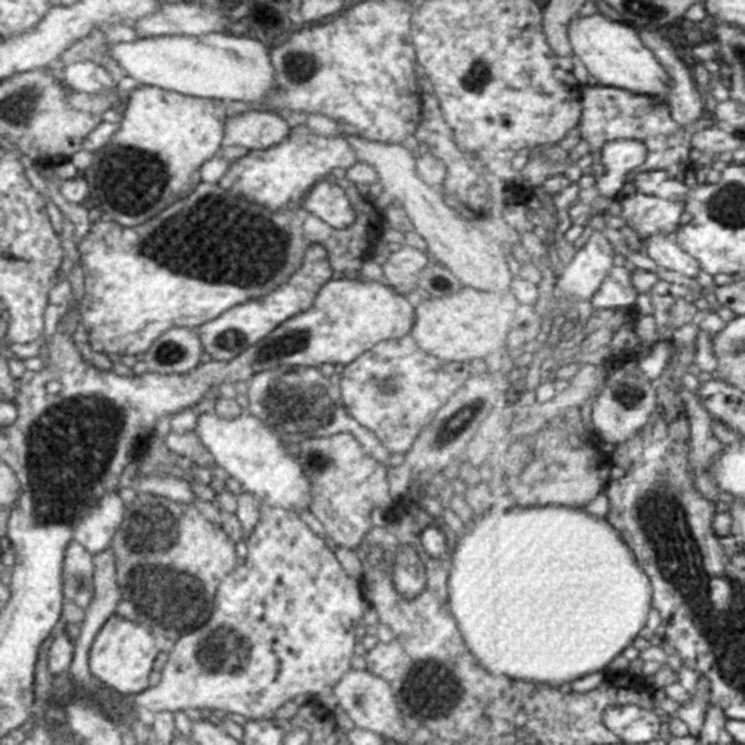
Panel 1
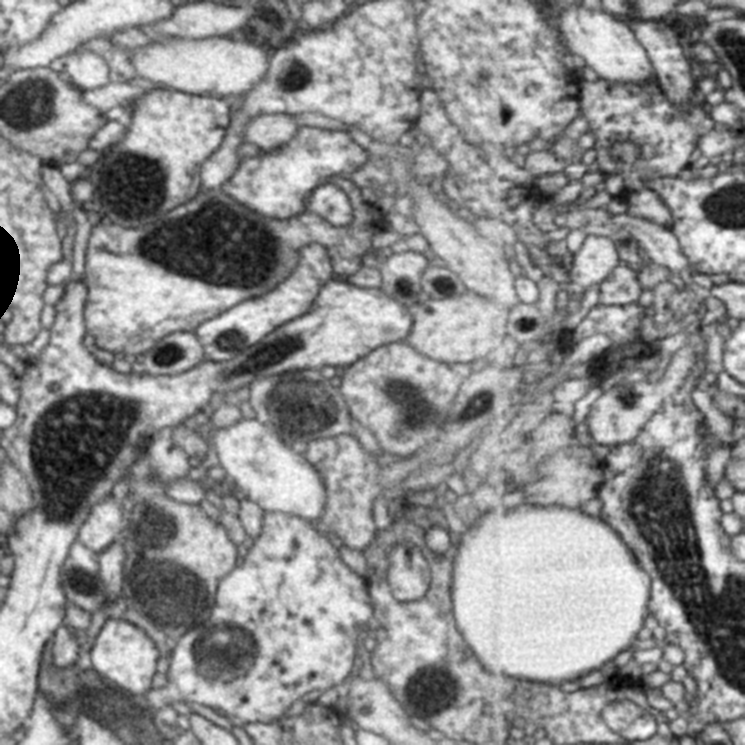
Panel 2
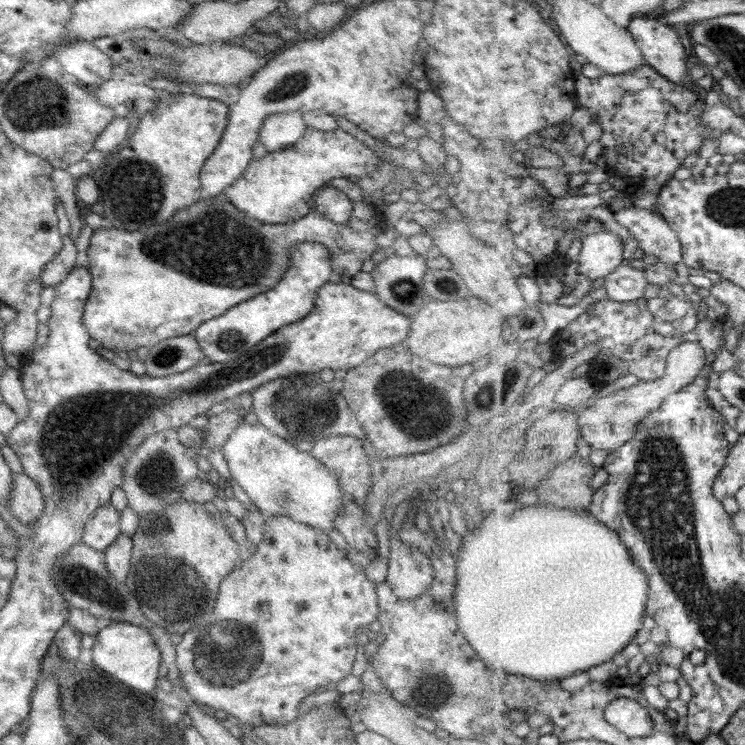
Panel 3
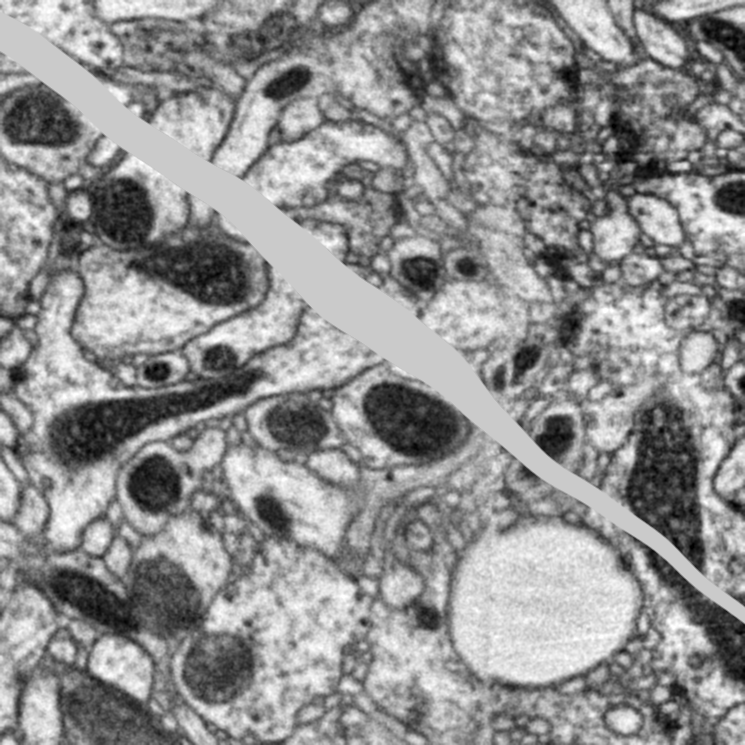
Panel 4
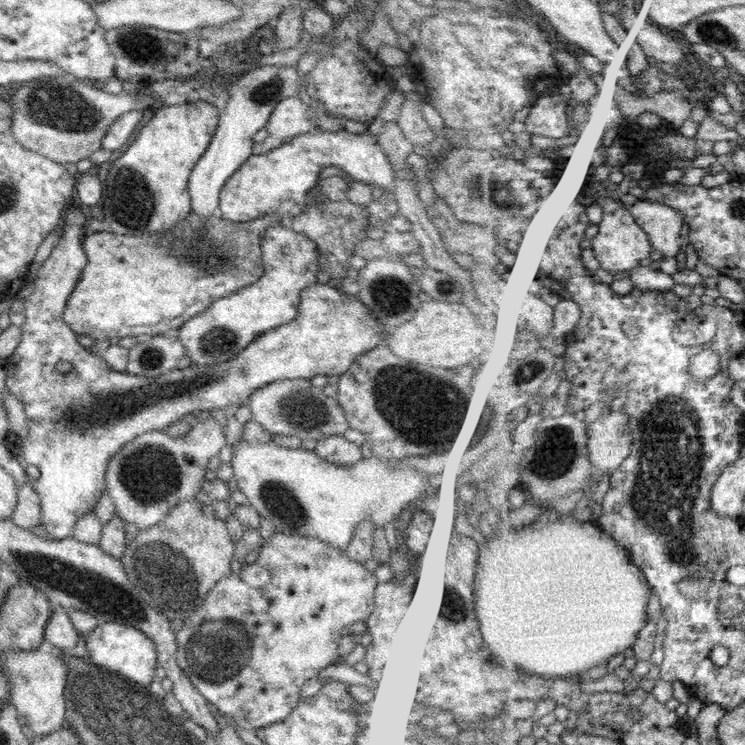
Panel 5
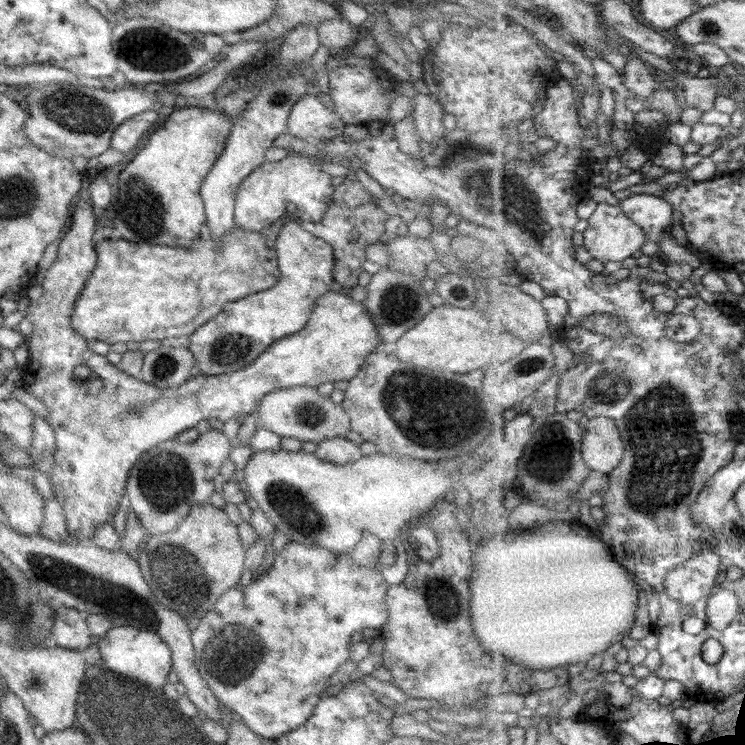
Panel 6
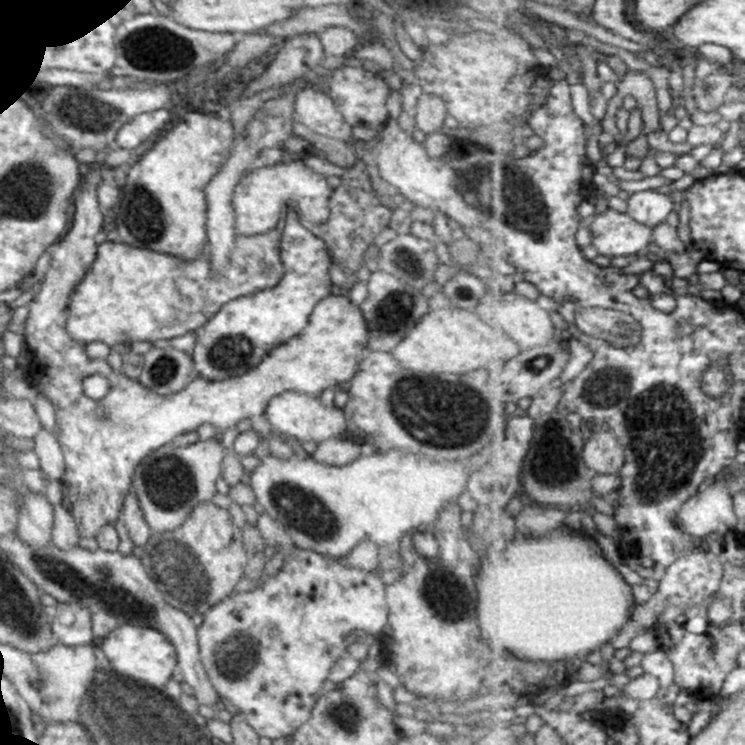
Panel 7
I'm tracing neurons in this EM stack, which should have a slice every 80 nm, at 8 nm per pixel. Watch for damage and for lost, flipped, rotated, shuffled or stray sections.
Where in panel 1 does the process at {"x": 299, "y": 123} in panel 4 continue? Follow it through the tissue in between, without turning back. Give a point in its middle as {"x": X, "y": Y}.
{"x": 256, "y": 130}

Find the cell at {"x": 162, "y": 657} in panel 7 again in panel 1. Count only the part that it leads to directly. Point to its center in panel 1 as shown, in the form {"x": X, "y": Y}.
{"x": 122, "y": 654}

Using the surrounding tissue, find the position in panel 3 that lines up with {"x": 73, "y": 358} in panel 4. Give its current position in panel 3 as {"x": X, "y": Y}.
{"x": 80, "y": 348}

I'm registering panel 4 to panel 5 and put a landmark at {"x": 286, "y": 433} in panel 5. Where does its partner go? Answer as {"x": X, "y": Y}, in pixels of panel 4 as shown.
{"x": 280, "y": 447}

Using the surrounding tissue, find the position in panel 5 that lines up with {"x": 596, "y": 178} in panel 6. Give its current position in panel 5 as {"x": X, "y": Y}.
{"x": 604, "y": 181}

